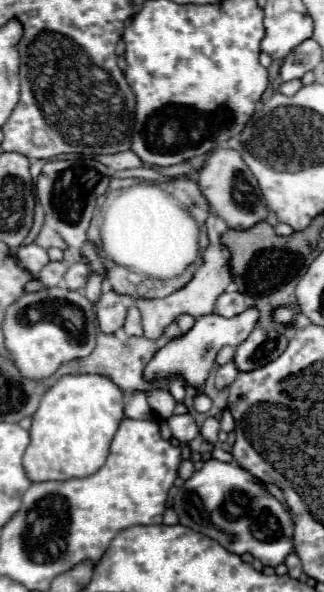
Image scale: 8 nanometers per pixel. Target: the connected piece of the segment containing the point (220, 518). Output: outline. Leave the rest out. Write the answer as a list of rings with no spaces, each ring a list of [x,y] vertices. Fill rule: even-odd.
[[[208,460],[174,494],[172,506],[182,526],[216,540],[232,554],[250,552],[264,566],[276,568],[292,552],[292,518],[288,510],[250,472],[218,460]]]

